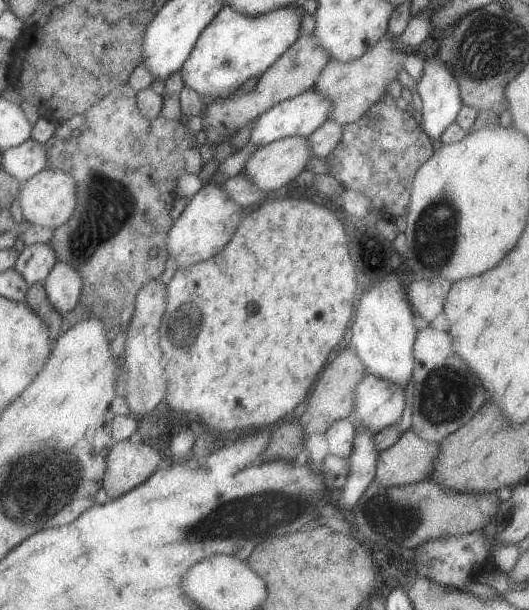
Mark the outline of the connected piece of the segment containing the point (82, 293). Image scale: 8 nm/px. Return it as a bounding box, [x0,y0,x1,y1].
[42,261,89,314]

